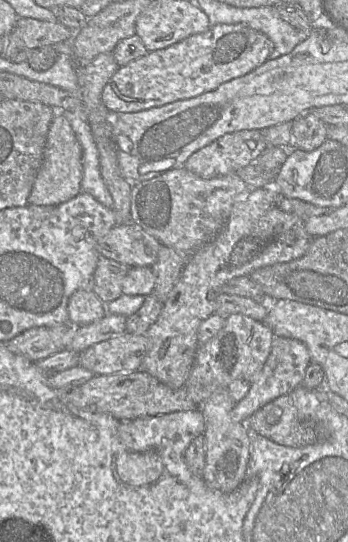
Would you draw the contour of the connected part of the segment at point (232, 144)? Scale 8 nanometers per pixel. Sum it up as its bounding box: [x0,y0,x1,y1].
[183,130,266,179]

